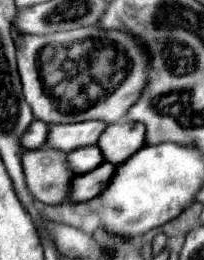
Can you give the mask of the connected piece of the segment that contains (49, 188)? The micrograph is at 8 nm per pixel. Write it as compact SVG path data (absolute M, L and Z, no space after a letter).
M55 148L27 150L23 154L23 170L27 186L35 200L43 204L69 202L73 172L67 164L67 154Z

